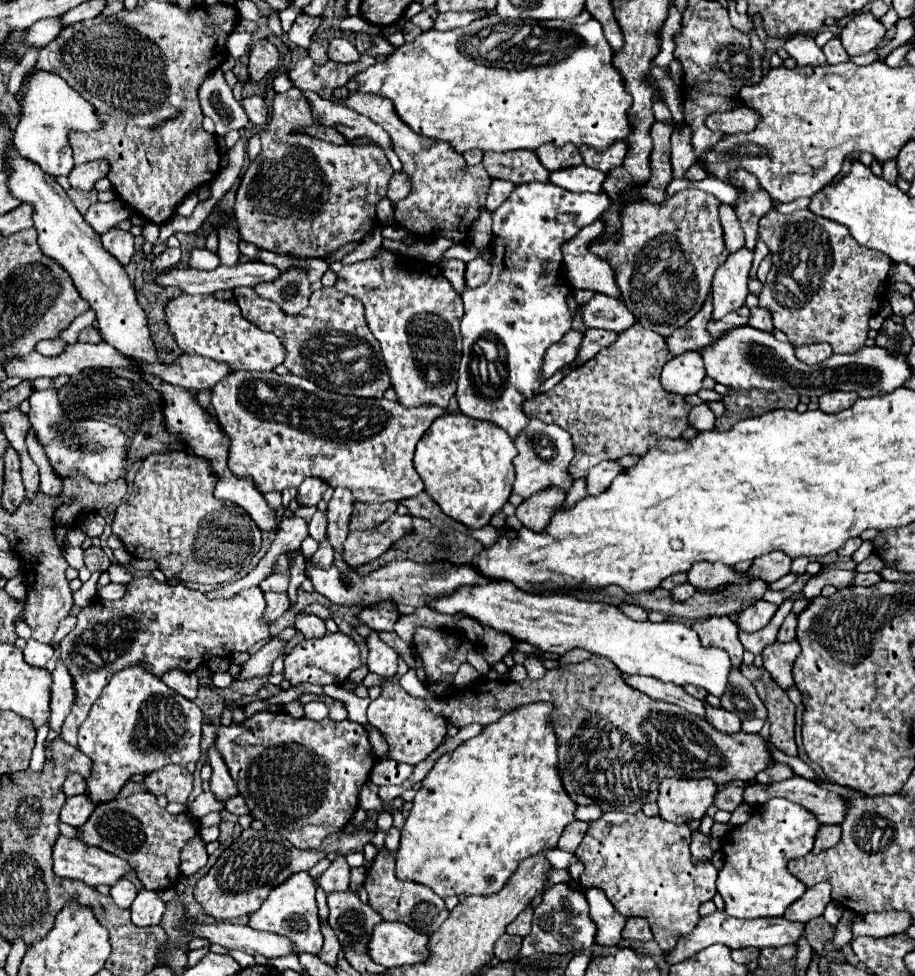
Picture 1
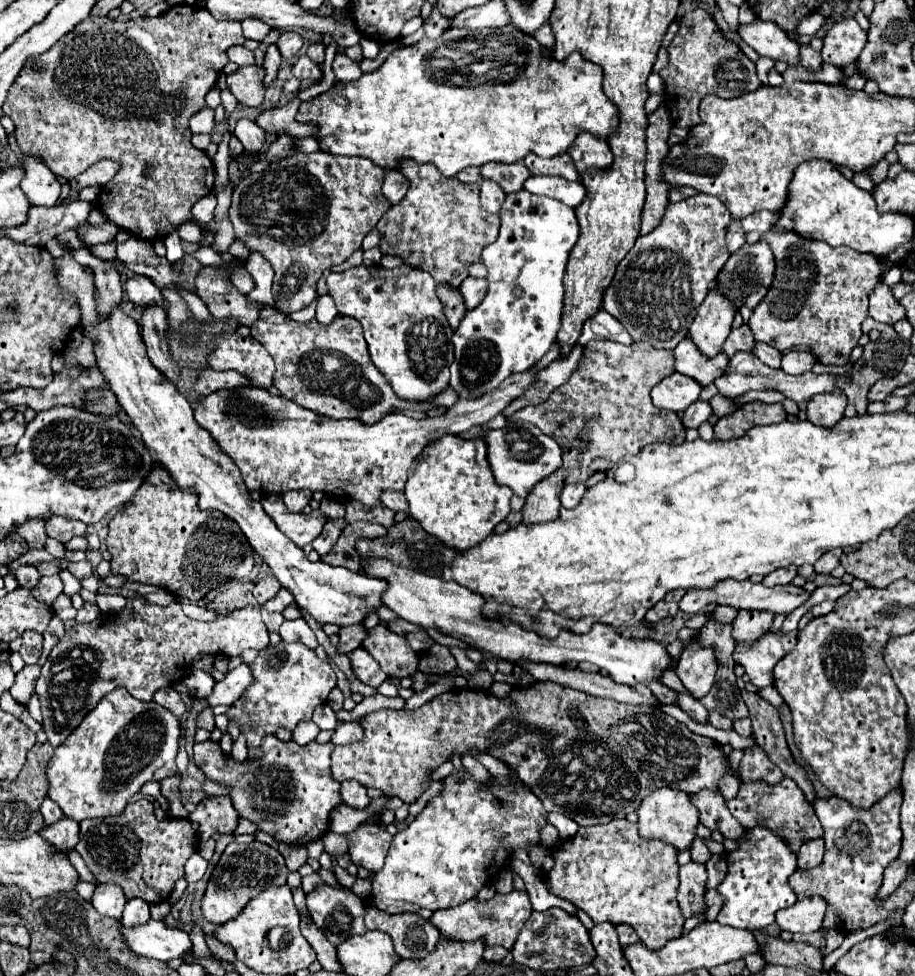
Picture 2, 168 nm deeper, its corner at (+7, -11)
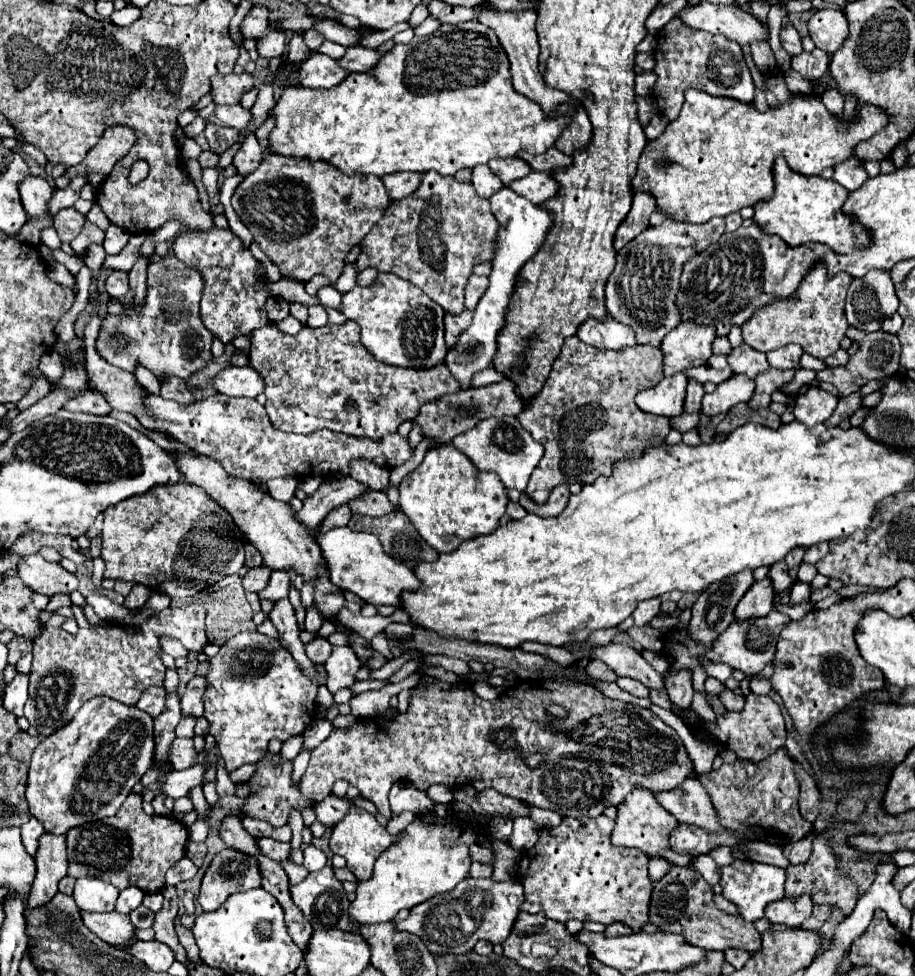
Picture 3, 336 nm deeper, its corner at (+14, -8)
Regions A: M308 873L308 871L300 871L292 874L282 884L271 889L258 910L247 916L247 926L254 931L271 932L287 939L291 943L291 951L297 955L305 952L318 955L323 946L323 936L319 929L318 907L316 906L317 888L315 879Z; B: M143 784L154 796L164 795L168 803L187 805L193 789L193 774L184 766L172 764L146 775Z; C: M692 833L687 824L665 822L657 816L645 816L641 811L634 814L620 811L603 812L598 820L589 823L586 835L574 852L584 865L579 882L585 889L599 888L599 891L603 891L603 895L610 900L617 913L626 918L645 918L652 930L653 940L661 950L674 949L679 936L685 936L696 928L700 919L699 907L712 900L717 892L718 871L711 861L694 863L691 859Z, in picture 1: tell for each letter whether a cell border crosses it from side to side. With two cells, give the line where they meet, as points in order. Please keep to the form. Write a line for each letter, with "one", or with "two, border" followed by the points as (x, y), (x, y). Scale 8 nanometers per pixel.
A: one
B: one
C: one

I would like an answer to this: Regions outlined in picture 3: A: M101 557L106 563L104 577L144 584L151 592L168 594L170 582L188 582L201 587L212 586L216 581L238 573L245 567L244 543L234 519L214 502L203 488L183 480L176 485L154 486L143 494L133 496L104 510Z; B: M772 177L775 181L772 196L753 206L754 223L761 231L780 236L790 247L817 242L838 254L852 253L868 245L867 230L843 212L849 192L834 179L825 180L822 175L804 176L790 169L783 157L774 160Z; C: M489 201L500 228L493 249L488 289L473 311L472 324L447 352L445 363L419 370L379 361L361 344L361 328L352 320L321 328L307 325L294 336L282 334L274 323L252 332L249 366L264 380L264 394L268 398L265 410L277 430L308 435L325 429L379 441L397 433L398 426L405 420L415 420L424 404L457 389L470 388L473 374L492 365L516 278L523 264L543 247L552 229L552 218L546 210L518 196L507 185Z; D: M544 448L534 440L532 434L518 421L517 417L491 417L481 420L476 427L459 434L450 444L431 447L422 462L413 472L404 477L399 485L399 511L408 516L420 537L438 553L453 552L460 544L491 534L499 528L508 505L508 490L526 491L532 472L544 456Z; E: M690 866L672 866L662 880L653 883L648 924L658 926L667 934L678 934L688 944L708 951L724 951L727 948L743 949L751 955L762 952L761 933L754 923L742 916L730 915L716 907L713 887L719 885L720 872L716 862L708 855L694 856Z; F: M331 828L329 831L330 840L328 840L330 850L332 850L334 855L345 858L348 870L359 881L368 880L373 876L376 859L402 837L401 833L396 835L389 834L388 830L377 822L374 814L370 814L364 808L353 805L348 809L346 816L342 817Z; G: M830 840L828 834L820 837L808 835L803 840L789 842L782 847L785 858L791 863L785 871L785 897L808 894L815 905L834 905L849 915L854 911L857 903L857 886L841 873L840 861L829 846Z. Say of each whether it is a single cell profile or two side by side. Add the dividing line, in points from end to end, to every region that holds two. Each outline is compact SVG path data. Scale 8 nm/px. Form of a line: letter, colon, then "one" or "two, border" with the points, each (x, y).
A: one
B: one
C: two, border (445, 363), (444, 365), (461, 388)
D: two, border (451, 442), (476, 468), (481, 471), (494, 472), (508, 489)
E: two, border (691, 868), (695, 869), (712, 887)
F: one
G: two, border (813, 837), (811, 854), (803, 863), (791, 865)

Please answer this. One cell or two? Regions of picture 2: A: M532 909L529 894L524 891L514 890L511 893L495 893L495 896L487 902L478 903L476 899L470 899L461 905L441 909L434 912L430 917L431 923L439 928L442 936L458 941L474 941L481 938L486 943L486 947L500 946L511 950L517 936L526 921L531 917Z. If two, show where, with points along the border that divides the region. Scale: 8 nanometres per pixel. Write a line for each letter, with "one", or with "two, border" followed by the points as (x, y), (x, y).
A: one

